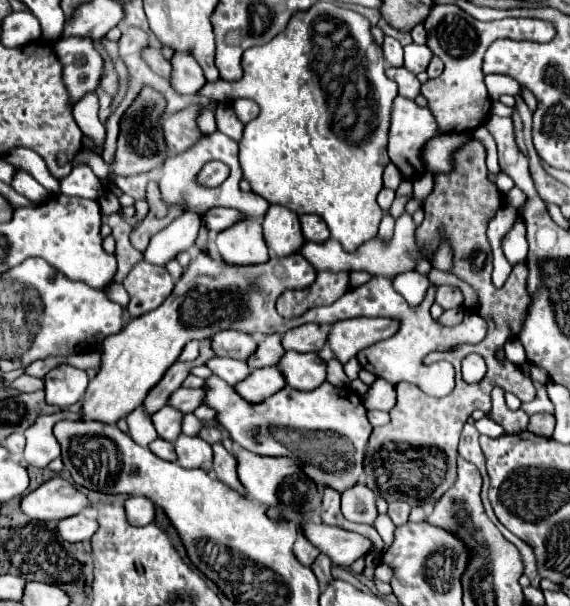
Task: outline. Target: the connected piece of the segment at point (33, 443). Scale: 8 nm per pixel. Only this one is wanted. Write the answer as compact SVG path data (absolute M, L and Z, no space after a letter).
M61 410L53 416L39 416L35 420L33 426L29 426L29 430L25 430L25 438L27 438L27 446L24 449L24 458L37 468L45 468L51 460L55 460L61 450L59 450L59 442L53 436L53 424L61 418L69 418L69 420L81 420L81 414L69 412L69 410Z

